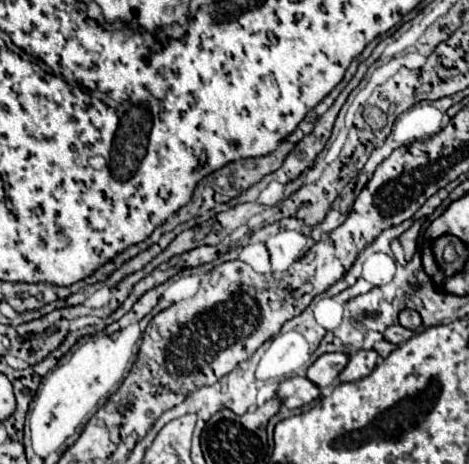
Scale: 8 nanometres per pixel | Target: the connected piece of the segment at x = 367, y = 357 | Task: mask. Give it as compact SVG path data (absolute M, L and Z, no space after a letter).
M360 349L358 353L354 353L348 359L348 365L340 373L340 381L356 381L356 379L362 379L364 375L368 375L376 367L376 361L378 361L378 353L374 349L370 349L370 351Z

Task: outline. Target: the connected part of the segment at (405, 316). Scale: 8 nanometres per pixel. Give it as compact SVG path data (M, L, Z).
M404 309L404 311L398 315L398 323L400 323L402 327L406 327L406 329L416 331L416 329L422 325L422 319L420 319L420 315L418 315L416 311Z

